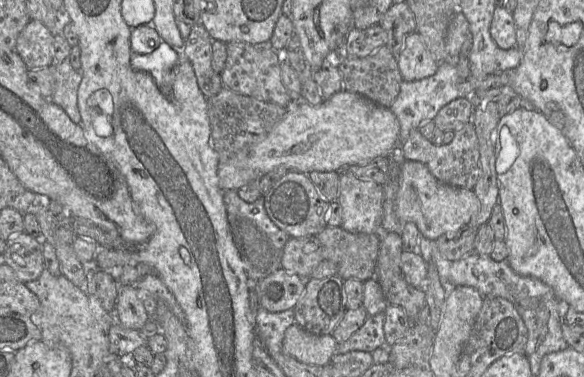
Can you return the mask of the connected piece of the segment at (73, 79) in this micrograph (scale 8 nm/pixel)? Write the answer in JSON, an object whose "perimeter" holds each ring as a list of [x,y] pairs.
{"perimeter":[[[69,59],[53,65],[55,91],[51,101],[61,107],[73,123],[78,124],[81,122],[78,108],[78,89],[82,75],[72,68]]]}

